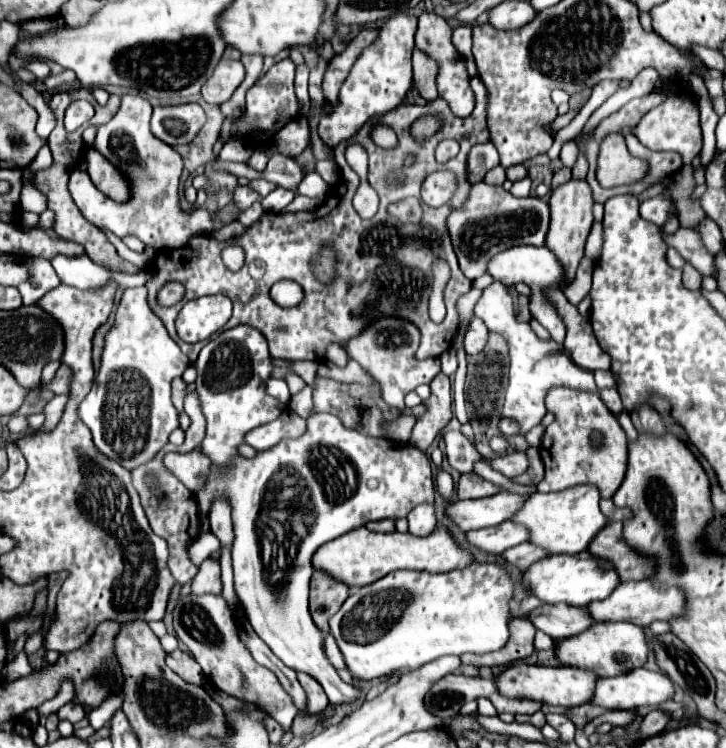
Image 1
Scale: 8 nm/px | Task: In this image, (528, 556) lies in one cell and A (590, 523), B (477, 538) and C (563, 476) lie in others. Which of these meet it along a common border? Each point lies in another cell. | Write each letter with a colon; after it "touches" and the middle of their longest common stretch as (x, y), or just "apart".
A: touches (539, 545)
B: touches (513, 546)
C: apart

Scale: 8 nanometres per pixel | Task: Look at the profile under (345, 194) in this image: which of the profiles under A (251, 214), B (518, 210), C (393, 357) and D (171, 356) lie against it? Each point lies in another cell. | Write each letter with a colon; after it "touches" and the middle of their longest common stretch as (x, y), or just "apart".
A: touches (256, 220)
B: touches (450, 237)
C: touches (403, 319)
D: touches (165, 326)

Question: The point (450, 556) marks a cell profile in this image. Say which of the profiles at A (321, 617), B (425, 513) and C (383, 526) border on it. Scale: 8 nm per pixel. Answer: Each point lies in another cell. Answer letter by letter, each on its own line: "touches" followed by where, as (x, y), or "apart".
A: touches (333, 577)
B: touches (421, 536)
C: touches (378, 532)

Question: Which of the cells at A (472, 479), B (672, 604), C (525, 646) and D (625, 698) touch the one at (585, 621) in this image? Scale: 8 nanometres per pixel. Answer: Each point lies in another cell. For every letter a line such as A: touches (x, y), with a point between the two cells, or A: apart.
A: apart
B: touches (590, 613)
C: touches (531, 624)
D: apart

